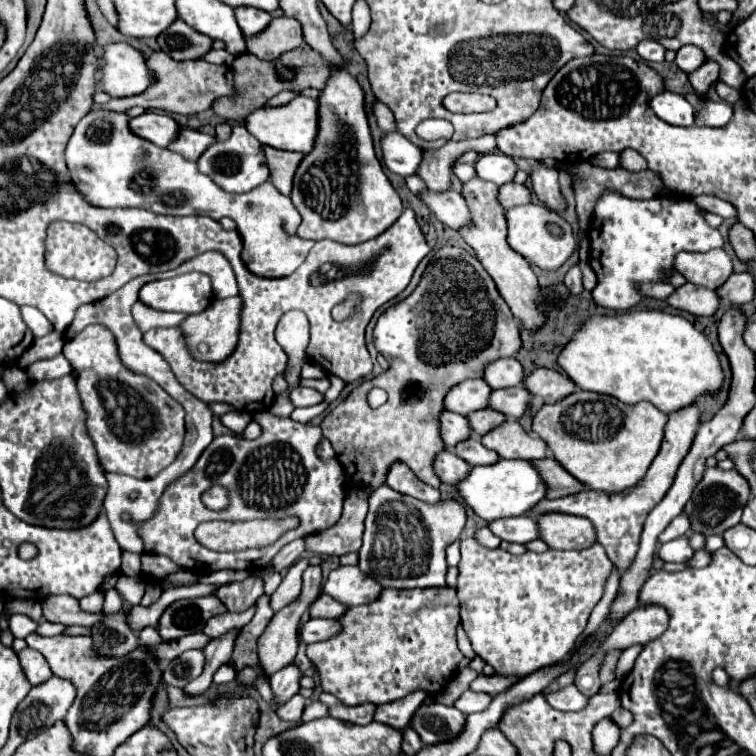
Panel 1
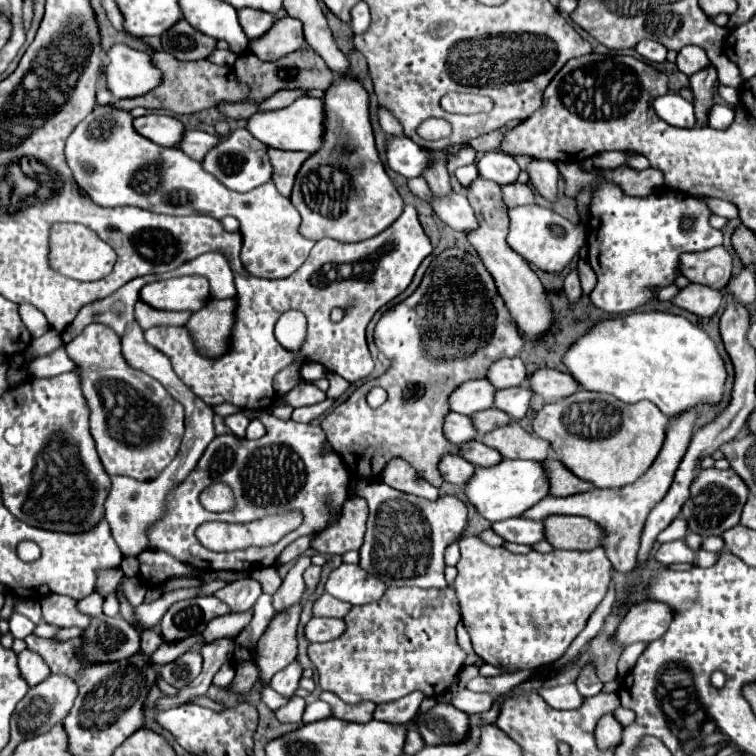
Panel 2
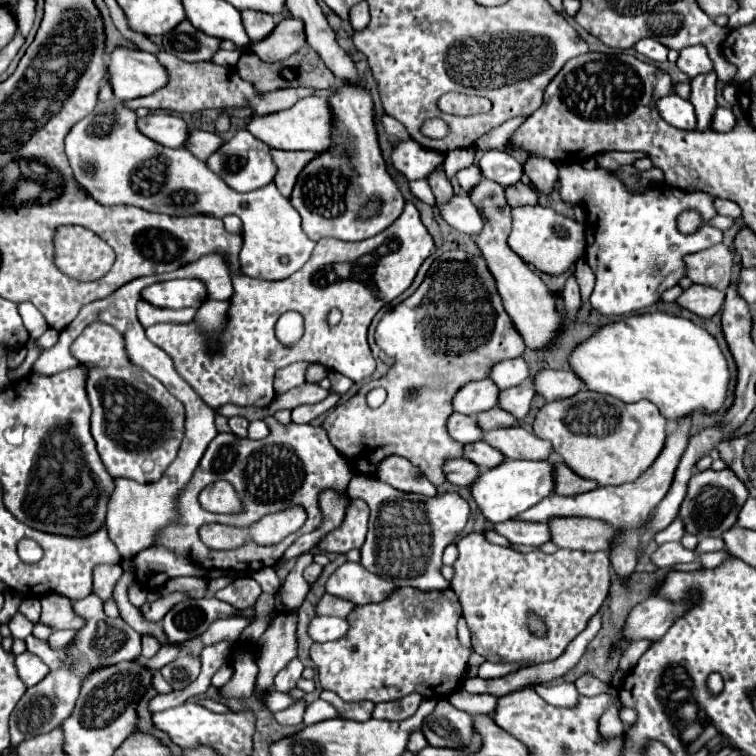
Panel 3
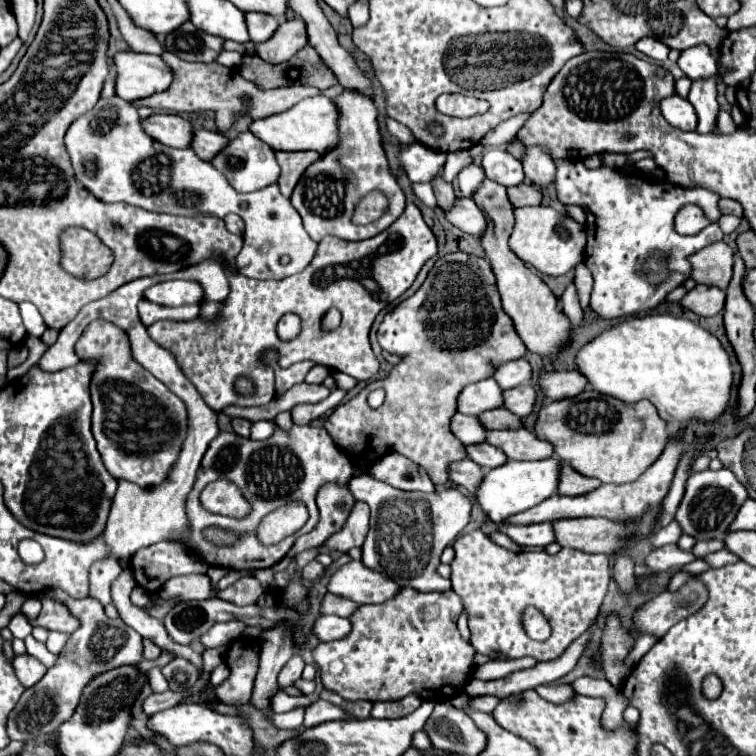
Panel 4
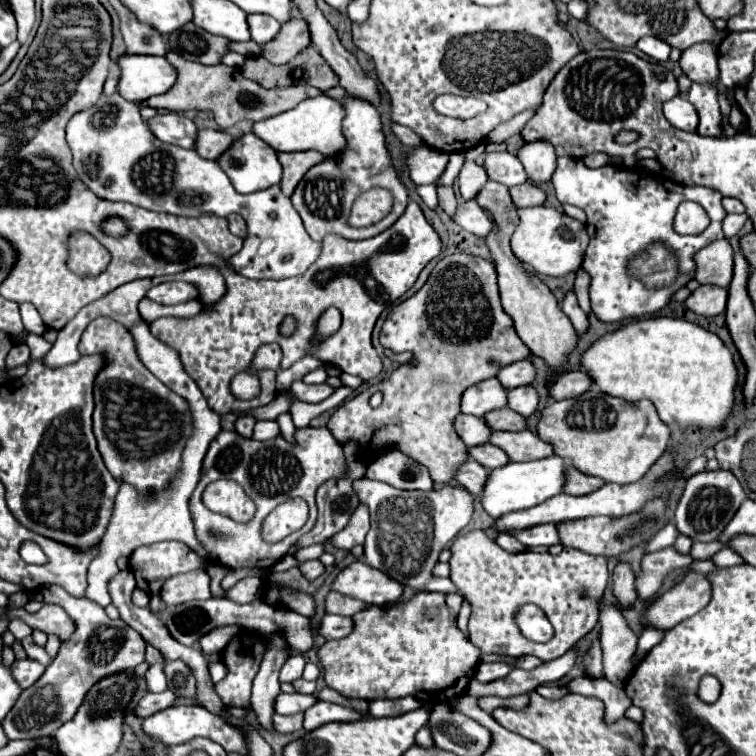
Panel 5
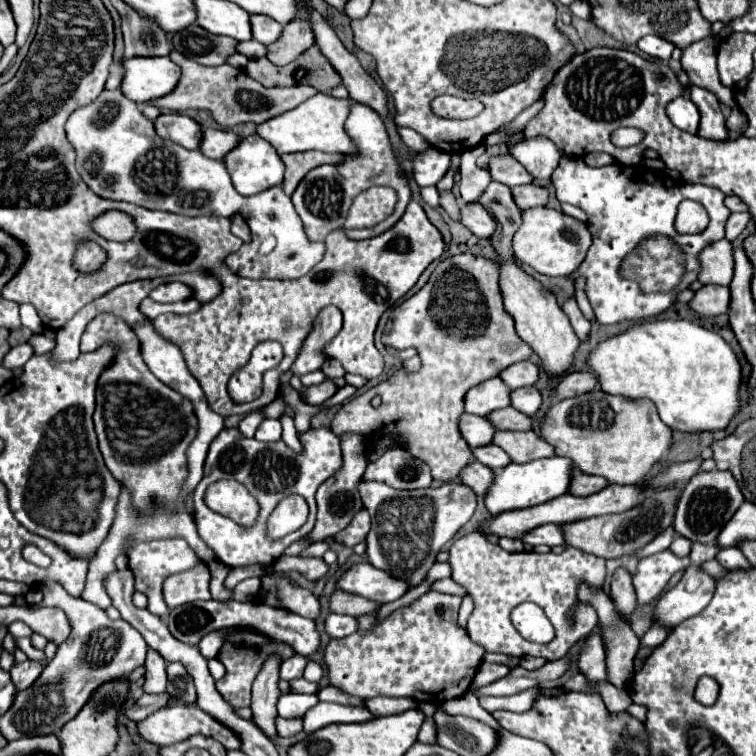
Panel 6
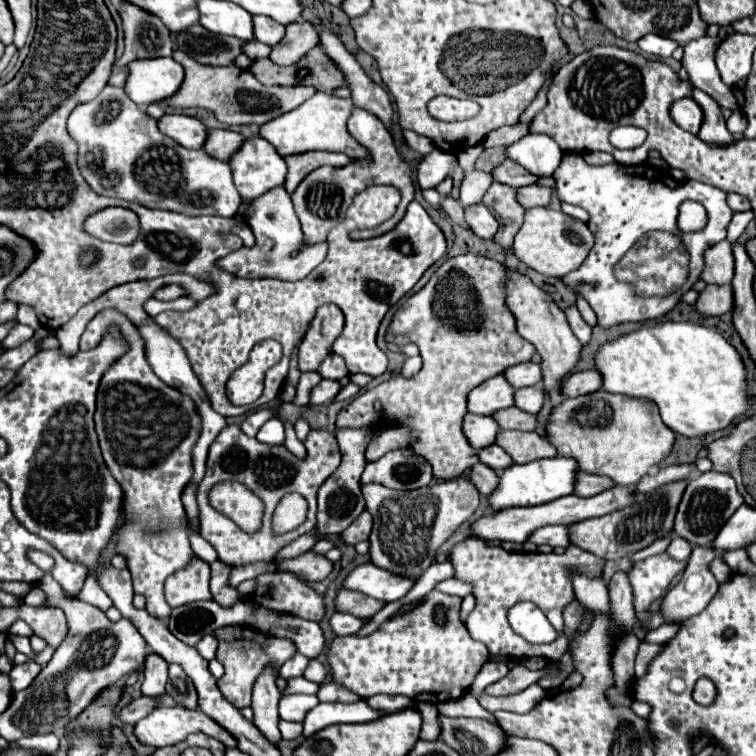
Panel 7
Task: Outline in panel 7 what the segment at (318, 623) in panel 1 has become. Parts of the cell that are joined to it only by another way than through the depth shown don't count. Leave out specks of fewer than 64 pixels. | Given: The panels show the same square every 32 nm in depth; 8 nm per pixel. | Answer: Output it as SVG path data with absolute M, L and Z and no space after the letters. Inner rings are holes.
M332 614L330 618L330 630L336 634L336 636L348 636L348 634L356 634L360 628L364 626L364 620L362 618L356 618L352 614Z

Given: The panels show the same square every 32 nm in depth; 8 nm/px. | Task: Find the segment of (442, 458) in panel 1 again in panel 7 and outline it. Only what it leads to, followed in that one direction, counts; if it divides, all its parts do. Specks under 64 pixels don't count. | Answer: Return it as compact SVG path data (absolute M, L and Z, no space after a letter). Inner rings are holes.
M476 462L476 466L466 470L466 478L476 486L476 490L480 490L482 496L490 496L492 490L496 488L496 484L498 484L496 472L482 462Z

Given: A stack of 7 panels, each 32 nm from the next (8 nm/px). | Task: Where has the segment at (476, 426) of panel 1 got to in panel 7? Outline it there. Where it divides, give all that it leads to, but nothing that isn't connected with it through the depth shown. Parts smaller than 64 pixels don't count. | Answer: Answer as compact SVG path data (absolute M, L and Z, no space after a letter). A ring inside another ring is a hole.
M514 406L498 410L496 414L492 414L492 418L502 430L534 430L536 426L536 418L532 414L526 414Z

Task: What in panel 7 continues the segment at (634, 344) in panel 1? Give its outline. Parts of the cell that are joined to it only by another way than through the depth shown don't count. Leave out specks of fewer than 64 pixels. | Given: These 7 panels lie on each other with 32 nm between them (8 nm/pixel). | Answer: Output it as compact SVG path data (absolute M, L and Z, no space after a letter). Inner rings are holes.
M660 322L654 326L642 326L618 340L612 340L596 352L594 368L602 376L602 388L612 394L626 394L632 398L652 400L662 416L662 422L682 436L702 436L716 430L724 430L736 416L746 412L748 380L740 354L714 330L692 322Z

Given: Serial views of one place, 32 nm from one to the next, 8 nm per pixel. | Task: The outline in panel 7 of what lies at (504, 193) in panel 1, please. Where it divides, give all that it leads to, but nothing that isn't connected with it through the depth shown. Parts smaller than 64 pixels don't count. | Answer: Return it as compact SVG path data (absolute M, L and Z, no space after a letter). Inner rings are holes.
M538 184L516 188L516 200L526 210L534 208L534 206L548 206L548 202L550 202L550 188L538 186Z

